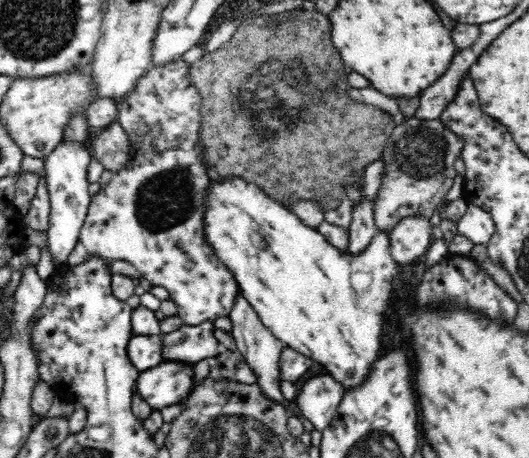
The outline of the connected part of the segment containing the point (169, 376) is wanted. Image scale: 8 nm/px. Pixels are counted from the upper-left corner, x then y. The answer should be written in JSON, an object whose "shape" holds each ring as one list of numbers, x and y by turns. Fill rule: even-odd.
{"shape":[[163,361,155,368,139,374,136,394,154,410,179,405,193,390,193,367,192,363]]}

